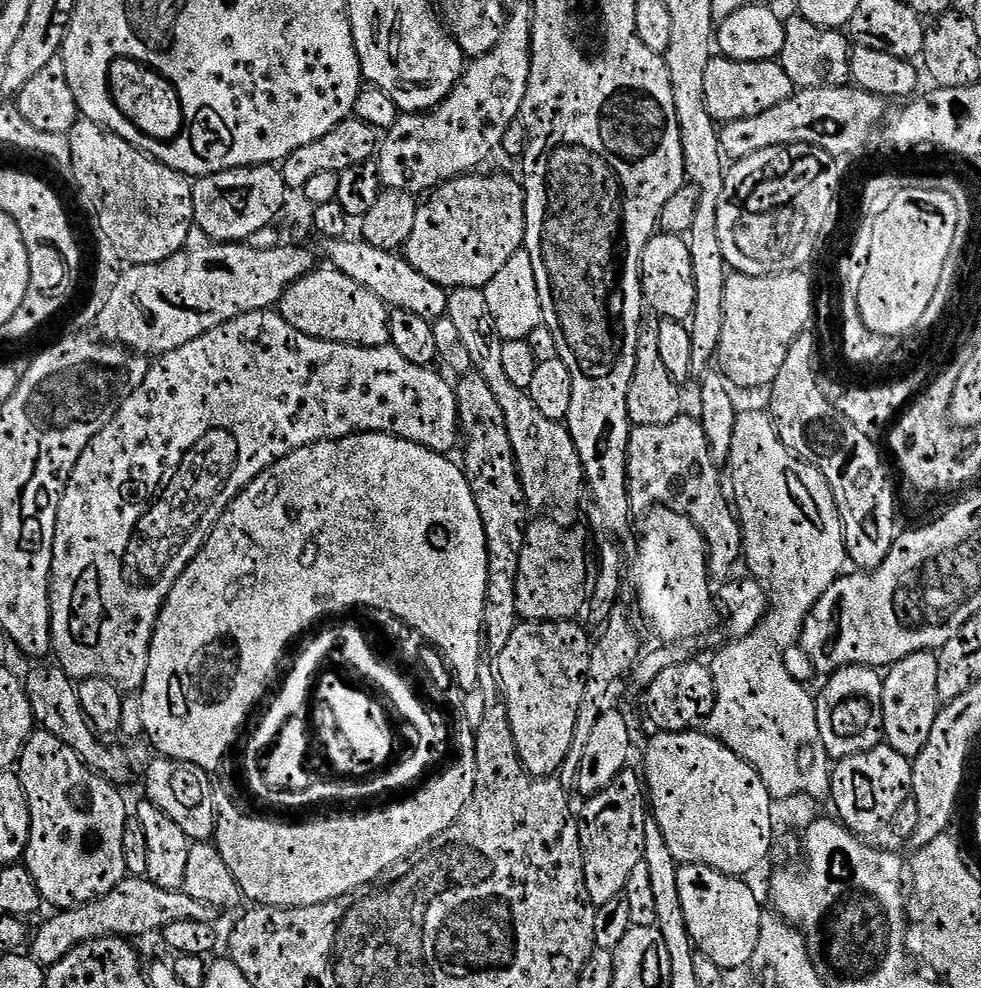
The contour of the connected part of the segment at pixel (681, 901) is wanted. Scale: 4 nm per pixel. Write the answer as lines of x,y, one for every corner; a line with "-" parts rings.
681,864
677,870
677,901
679,915
686,918
688,939
710,962
718,962
722,969
751,965
756,955
758,938
760,937
760,917
762,907
760,900
752,893
752,888
743,879
727,876
713,868
701,864

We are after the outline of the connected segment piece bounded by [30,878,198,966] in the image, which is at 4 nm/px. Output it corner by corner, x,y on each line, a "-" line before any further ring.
125,878
117,888
110,890
98,900
91,900
89,904
81,904
78,908
60,910
52,914
56,916
50,917
36,933
31,933
30,955
37,964
51,966
85,940
96,940
108,935
139,938
148,930
167,930
172,922
195,920
198,916
196,911
196,901
180,892
162,890
162,886
154,886
147,878

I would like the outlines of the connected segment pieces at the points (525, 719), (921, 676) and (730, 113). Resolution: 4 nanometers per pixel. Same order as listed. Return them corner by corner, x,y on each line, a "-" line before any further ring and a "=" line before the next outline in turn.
541,620
520,622
511,633
507,633
499,656
494,661
498,683
504,693
504,702
510,714
517,754
531,776
555,777
570,754
570,744
574,737
574,724
578,719
578,706
584,693
584,675
588,673
588,653
590,636
576,625
566,620
=
932,650
915,652
893,664
883,677
882,736
889,748
898,750
898,754
909,758
915,758
922,746
926,746
930,730
934,730
934,722
942,707
942,701
938,698
936,658
937,653
=
717,55
706,66
706,110
710,110
713,120
727,122
754,118
794,95
792,79
786,74
784,67
771,60
758,62
742,62
729,60
727,56

